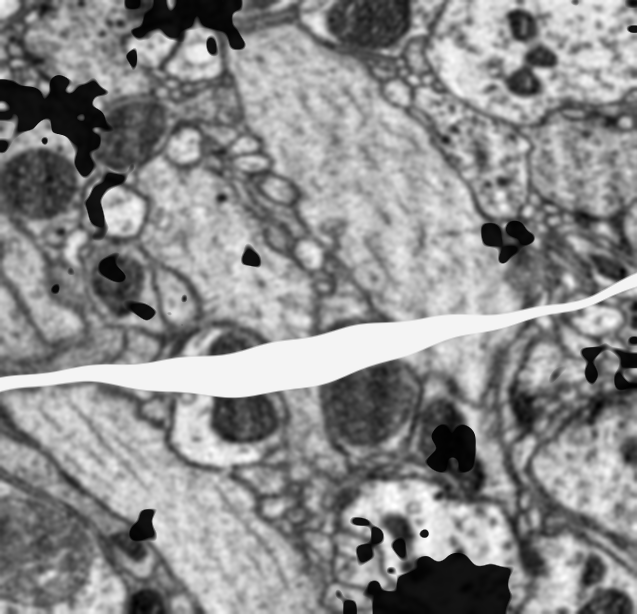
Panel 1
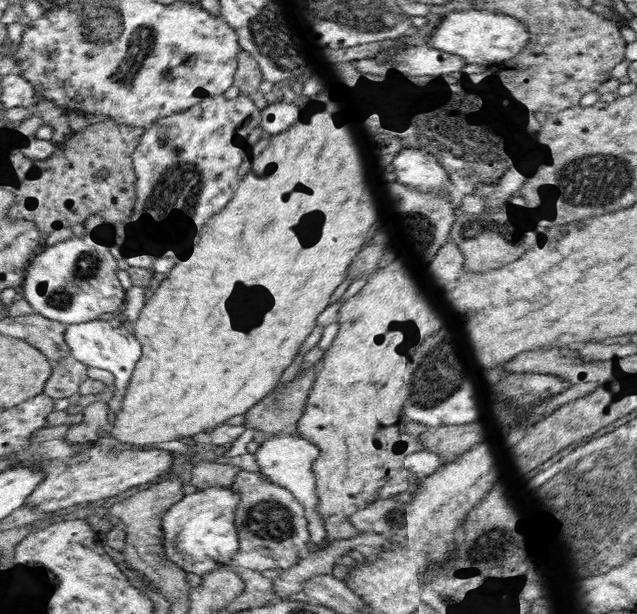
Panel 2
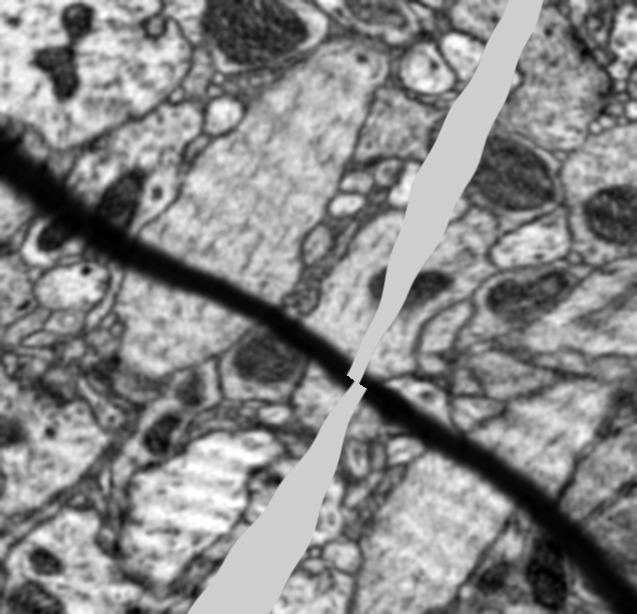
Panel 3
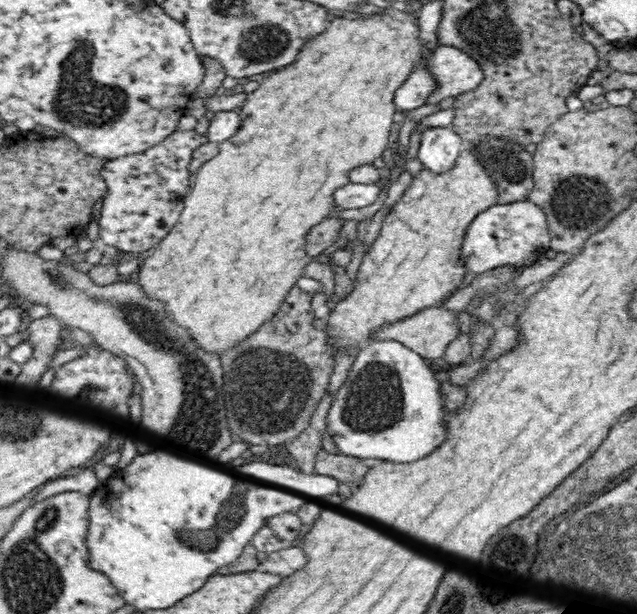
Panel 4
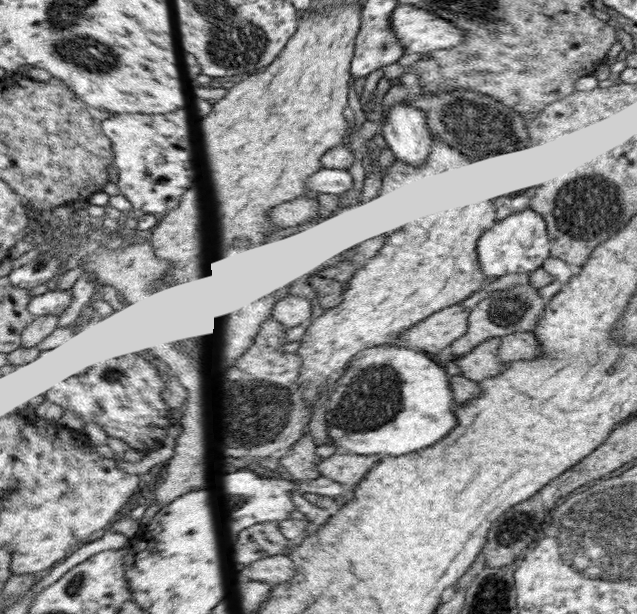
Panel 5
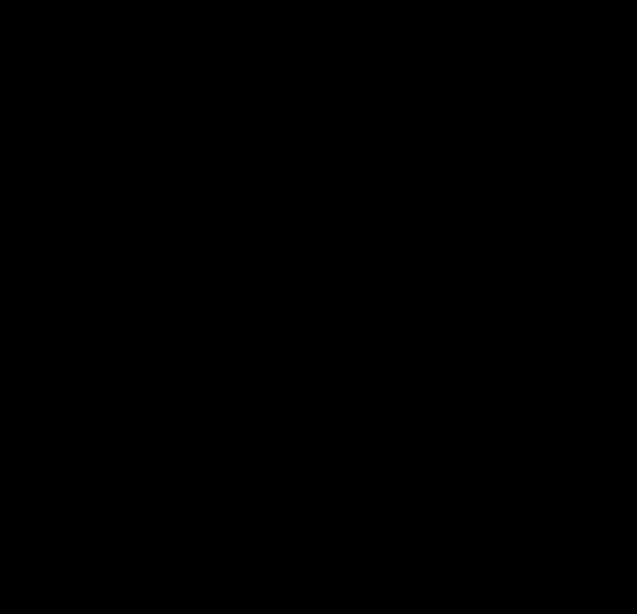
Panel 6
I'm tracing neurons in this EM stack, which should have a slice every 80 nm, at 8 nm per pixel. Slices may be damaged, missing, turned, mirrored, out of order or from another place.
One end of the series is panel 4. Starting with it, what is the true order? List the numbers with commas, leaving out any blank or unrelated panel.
4, 5, 1, 3, 2

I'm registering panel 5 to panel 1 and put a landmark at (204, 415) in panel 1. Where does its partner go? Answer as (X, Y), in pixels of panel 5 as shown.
(420, 398)

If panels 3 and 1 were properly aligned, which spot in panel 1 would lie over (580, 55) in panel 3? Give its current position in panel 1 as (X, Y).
(47, 15)

